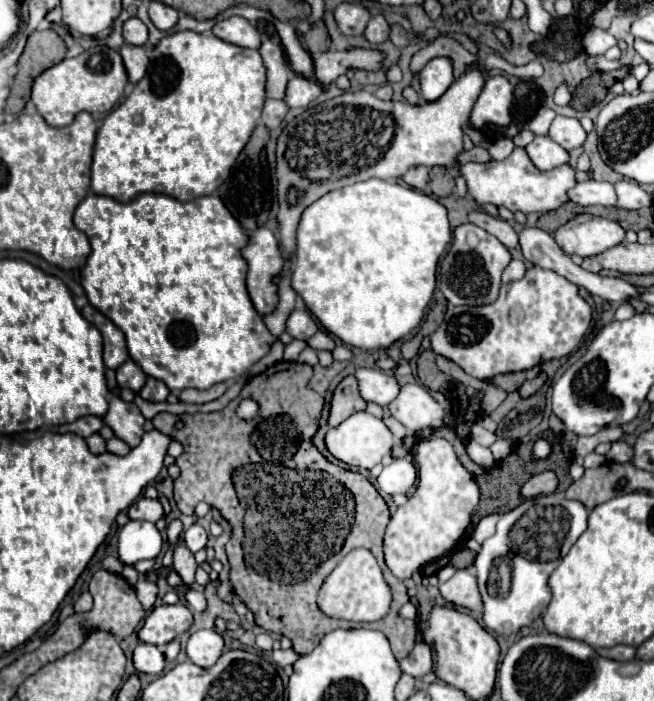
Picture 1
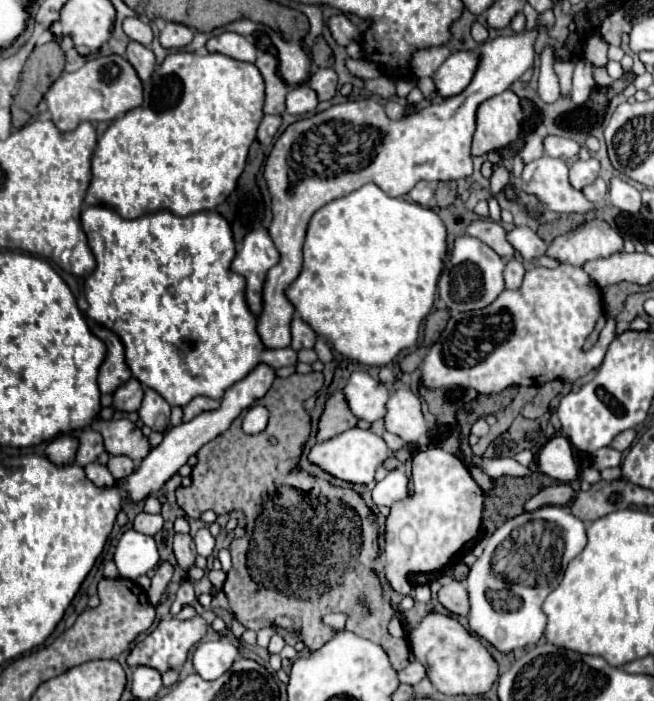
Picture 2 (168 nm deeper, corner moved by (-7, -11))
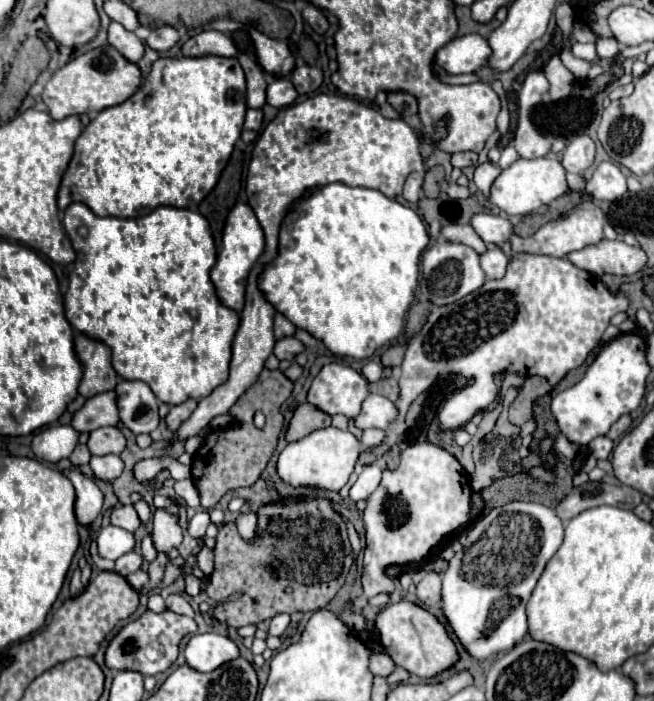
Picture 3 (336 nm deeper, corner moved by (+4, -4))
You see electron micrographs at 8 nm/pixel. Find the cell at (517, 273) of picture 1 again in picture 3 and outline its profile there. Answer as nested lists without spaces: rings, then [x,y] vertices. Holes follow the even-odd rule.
[[[492,248],[480,256],[480,266],[486,278],[502,278],[506,274],[508,258],[500,248]]]

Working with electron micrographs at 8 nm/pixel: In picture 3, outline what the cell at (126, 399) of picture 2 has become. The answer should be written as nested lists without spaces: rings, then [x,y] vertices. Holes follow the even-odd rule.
[[[102,392],[84,402],[84,406],[72,414],[70,426],[82,434],[102,426],[118,426],[118,406],[114,392]]]

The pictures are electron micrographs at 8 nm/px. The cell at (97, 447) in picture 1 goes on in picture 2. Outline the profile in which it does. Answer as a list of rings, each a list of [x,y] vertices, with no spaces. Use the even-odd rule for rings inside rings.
[[[95,461],[95,463],[89,463],[87,467],[85,467],[85,471],[87,471],[87,477],[95,483],[95,485],[101,485],[101,487],[109,487],[109,485],[113,485],[115,483],[115,479],[113,479],[113,475],[111,475],[111,471],[103,465],[103,463],[99,463],[99,461]]]

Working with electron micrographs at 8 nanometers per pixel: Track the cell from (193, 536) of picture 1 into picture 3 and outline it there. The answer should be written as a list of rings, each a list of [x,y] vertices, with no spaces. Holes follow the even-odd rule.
[[[198,510],[196,516],[188,522],[188,534],[190,534],[192,538],[204,538],[208,524],[210,524],[210,514],[208,514],[208,510]]]

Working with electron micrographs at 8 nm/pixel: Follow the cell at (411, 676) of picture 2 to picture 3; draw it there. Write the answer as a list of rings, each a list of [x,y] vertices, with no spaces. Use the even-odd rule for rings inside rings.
[[[372,652],[370,654],[370,664],[368,664],[368,670],[372,674],[378,674],[378,676],[388,676],[392,670],[396,668],[396,664],[392,662],[392,658],[384,652]]]

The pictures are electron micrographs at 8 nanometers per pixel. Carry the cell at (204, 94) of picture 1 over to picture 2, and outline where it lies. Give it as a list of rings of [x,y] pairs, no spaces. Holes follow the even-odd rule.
[[[177,51],[167,55],[147,87],[147,105],[127,111],[99,139],[85,203],[111,207],[123,219],[137,219],[143,213],[163,209],[175,215],[215,209],[231,195],[245,167],[247,151],[263,119],[263,91],[263,77],[253,63],[237,61],[223,53],[197,55]]]

